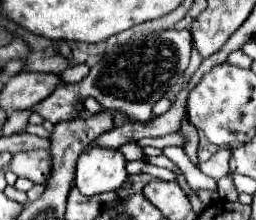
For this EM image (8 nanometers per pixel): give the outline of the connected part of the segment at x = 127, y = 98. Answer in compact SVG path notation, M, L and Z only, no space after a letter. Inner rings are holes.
M169 29L161 33L151 33L141 41L131 41L113 47L103 55L103 59L97 65L91 67L87 77L83 77L79 83L61 85L39 105L31 107L31 111L39 113L43 119L55 125L65 119L83 117L85 99L95 97L105 109L119 111L127 115L129 121L147 123L153 117L151 107L179 81L181 73L187 69L189 55L191 55L191 31ZM79 105L81 109L77 109Z

